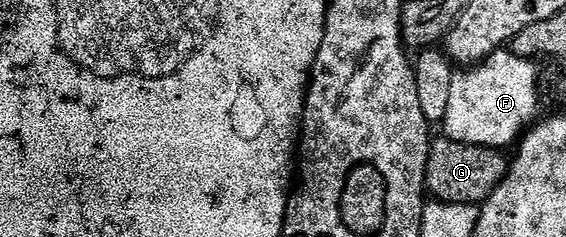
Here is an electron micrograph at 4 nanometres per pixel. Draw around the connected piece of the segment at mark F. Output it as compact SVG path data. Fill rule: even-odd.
M501 50L499 52L491 52L487 58L479 61L475 66L469 67L461 74L453 75L452 85L450 86L450 100L446 106L446 114L442 121L444 127L443 135L450 140L456 140L459 144L473 144L479 148L495 148L497 150L507 149L507 144L513 144L521 137L521 134L537 119L536 107L540 104L540 96L536 93L536 67L537 65L531 60L523 60L520 56L515 56L510 50Z

